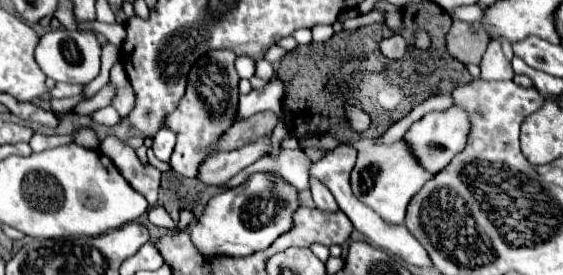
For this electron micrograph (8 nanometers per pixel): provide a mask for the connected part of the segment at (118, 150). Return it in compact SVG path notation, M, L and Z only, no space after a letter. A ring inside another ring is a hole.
M106 137L100 143L100 151L106 157L110 157L112 163L116 163L120 175L130 183L130 187L142 193L146 201L150 203L150 207L154 207L158 199L158 191L160 191L162 173L152 165L144 165L138 159L136 151L126 147L118 137Z

